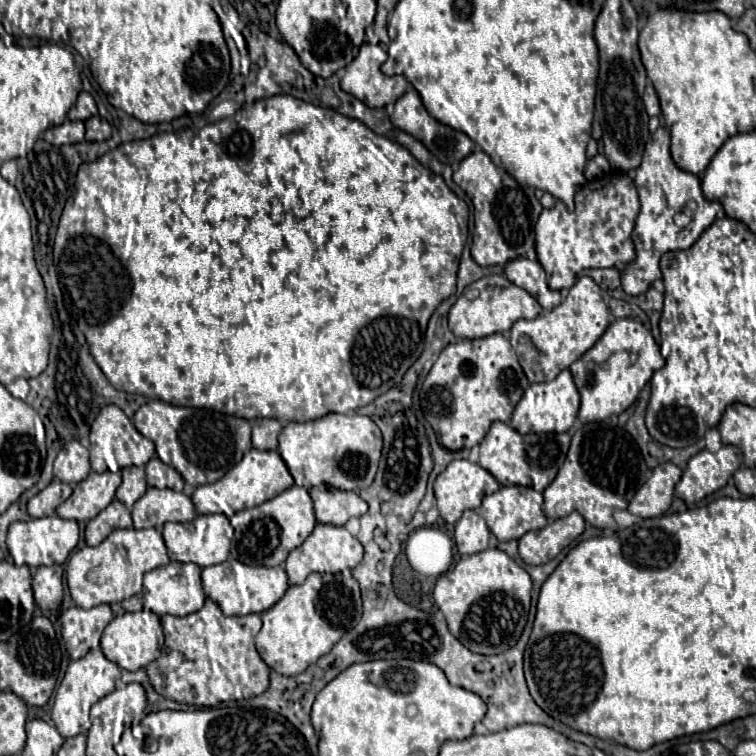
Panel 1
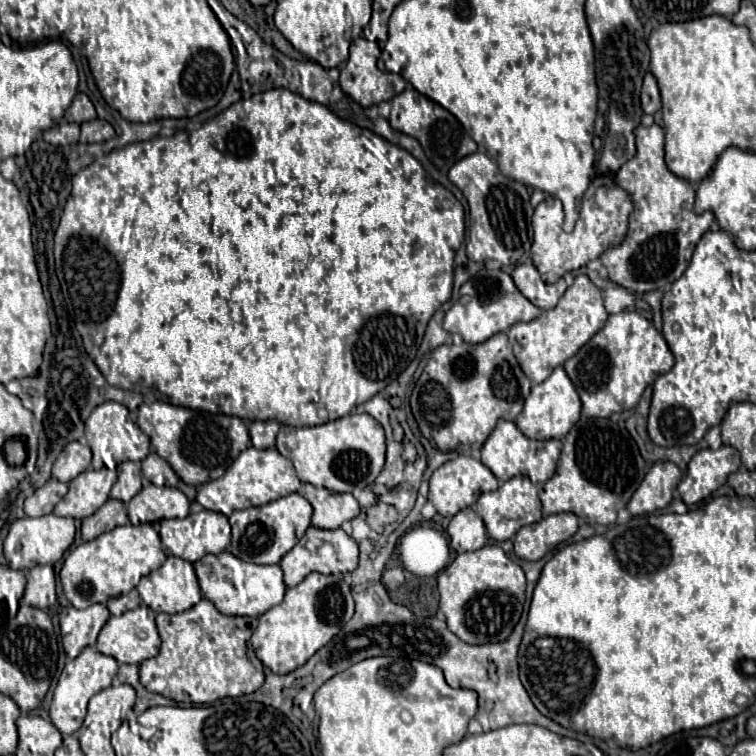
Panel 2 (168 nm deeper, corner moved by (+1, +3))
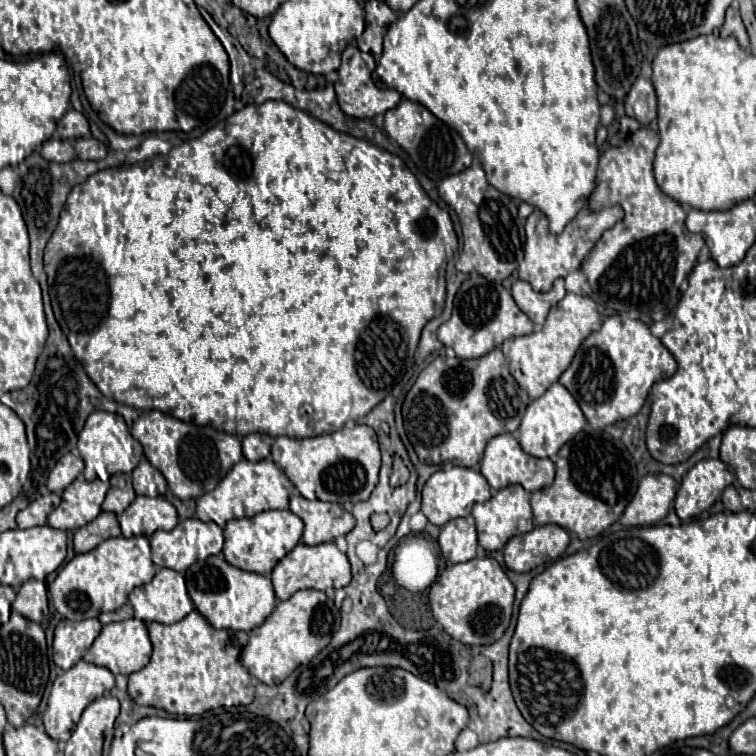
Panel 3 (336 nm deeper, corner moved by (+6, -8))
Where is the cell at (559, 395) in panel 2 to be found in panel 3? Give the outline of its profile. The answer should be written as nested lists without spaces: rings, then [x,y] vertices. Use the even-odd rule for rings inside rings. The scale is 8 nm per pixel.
[[[555,382],[541,398],[529,402],[527,412],[521,418],[521,426],[519,426],[519,444],[531,456],[553,458],[565,442],[569,442],[577,432],[581,432],[583,426],[585,426],[585,416],[579,404],[563,384]]]

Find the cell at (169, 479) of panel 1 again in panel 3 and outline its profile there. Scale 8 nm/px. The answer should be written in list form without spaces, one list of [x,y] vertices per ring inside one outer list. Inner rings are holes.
[[[145,458],[133,470],[133,488],[137,494],[149,497],[164,495],[167,491],[167,482],[161,472],[153,468]]]

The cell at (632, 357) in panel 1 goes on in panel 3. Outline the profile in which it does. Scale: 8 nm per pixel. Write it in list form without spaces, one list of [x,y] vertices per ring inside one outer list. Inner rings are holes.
[[[617,314],[609,316],[603,326],[581,344],[559,382],[579,402],[587,422],[593,428],[605,428],[635,416],[641,410],[651,386],[673,376],[675,370],[675,358],[661,344],[661,340],[649,332],[647,324]]]

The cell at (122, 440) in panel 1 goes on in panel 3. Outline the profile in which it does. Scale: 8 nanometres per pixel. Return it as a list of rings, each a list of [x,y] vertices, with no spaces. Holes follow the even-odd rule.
[[[103,410],[89,414],[89,420],[85,422],[85,428],[79,434],[79,444],[77,446],[79,446],[81,458],[85,460],[85,472],[78,478],[101,480],[101,482],[109,484],[109,487],[109,479],[113,474],[131,472],[143,457],[143,447],[129,434],[125,420],[119,414],[111,414],[111,412],[103,412]]]

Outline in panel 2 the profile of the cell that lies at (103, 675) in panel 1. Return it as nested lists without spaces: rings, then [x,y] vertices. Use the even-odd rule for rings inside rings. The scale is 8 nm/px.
[[[92,647],[84,649],[74,661],[66,663],[66,667],[62,669],[62,675],[58,679],[58,685],[54,689],[54,699],[50,705],[50,719],[62,735],[72,735],[74,731],[80,729],[90,697],[96,695],[98,691],[110,687],[112,677],[116,673],[118,673],[118,663],[114,661],[114,657],[102,655]]]

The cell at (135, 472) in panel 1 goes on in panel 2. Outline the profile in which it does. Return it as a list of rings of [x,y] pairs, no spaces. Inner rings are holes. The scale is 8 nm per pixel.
[[[134,461],[120,463],[118,465],[118,481],[114,483],[114,487],[110,491],[110,497],[128,503],[140,489],[142,489],[140,463],[134,463]]]

